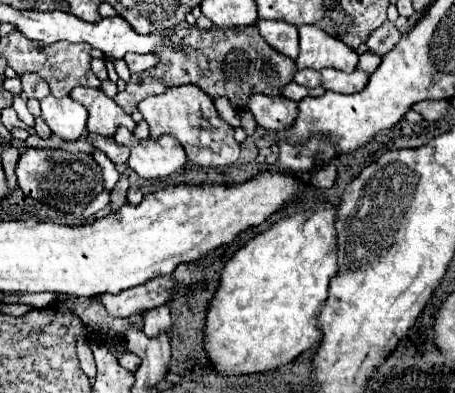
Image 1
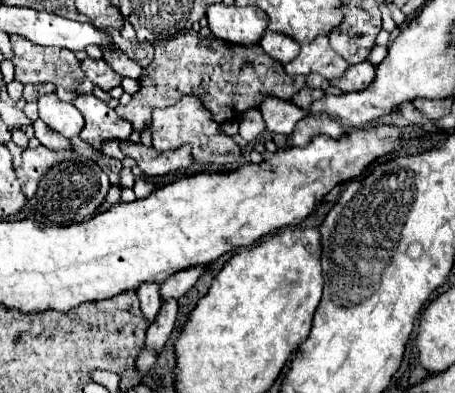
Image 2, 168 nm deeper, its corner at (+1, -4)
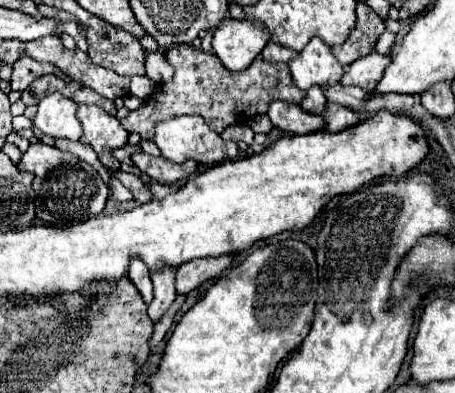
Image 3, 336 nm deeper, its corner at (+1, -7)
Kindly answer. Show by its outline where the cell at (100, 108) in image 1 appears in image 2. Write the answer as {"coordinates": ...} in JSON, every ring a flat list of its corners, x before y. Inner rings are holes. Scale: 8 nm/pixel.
{"coordinates":[[81,94,73,100,73,106,83,114,85,126,81,130,81,138,89,142,95,150,101,148,107,140,127,140,133,132,131,124,117,116,113,108,109,108,103,100,95,98,93,94]]}

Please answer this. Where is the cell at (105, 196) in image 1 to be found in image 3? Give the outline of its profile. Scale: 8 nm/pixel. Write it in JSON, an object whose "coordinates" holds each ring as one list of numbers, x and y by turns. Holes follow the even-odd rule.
{"coordinates":[[111,179,111,185,113,185,113,189,111,189,111,199,115,199,115,201,129,201,129,199,133,199,133,195,131,195,131,191,127,189,127,187,123,187,123,183,119,181,119,179]]}

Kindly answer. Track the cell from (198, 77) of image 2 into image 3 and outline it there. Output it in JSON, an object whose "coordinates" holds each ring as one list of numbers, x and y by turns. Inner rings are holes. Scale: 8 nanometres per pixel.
{"coordinates":[[175,45,165,55,175,69,175,77,157,85,155,93,145,101,143,107,121,119,123,127,129,133,139,133,141,139,153,139,157,123,179,115,201,115,215,133,223,133,233,123,267,113,269,103,277,99,287,103,301,103,305,97,305,91,293,83,287,63,267,63,257,57,249,69,241,73,229,73,215,53,195,49,193,45],[241,115,245,119,241,119]]}

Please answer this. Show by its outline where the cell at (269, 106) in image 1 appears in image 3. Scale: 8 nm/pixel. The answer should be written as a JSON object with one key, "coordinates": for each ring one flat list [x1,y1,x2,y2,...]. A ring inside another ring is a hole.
{"coordinates":[[273,101,267,115,275,127,293,135,307,135,313,131,321,131,325,125,325,119,321,115,307,113,299,105,293,105,293,103]]}

